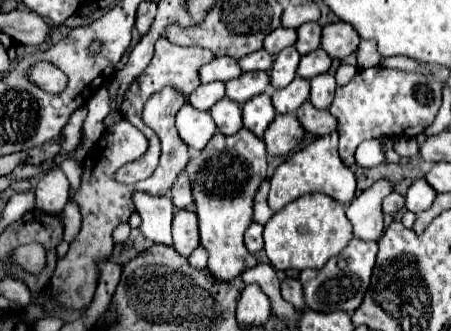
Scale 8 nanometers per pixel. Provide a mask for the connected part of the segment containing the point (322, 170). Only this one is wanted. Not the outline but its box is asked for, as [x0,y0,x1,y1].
[268,133,356,211]

